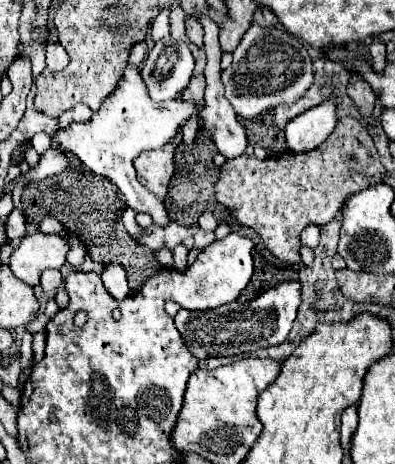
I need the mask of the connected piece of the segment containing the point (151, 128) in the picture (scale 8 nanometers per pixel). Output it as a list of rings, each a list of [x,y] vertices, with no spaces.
[[[127,65],[123,79],[117,89],[103,101],[101,109],[93,115],[93,119],[85,125],[75,123],[65,131],[57,131],[53,137],[53,147],[59,151],[75,153],[93,173],[107,177],[113,181],[121,193],[125,195],[127,205],[133,211],[143,211],[153,217],[157,225],[167,225],[171,219],[167,217],[161,201],[147,191],[135,177],[131,177],[133,159],[147,149],[161,149],[167,145],[191,117],[197,117],[201,109],[193,101],[175,99],[167,103],[157,103],[149,97],[146,85],[141,77],[140,69]]]

